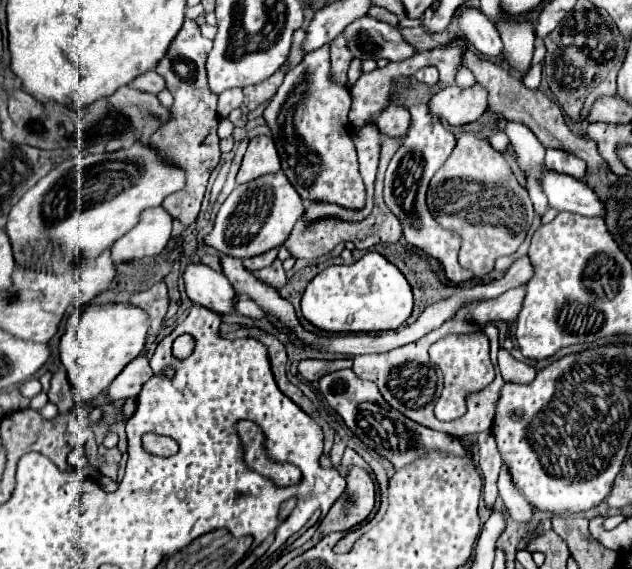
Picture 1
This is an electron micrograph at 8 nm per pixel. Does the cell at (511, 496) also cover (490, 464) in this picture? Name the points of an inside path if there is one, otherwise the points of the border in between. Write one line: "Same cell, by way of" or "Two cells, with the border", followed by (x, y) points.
Two cells, with the border (499, 501), (497, 481), (503, 463)

